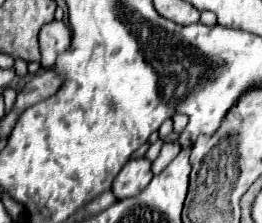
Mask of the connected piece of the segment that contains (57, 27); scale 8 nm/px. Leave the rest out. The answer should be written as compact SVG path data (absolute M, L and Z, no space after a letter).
M52 21L40 29L38 37L40 37L40 51L42 51L40 65L44 69L50 69L50 67L54 67L56 57L68 49L72 33L70 33L68 25L64 25L62 21Z

